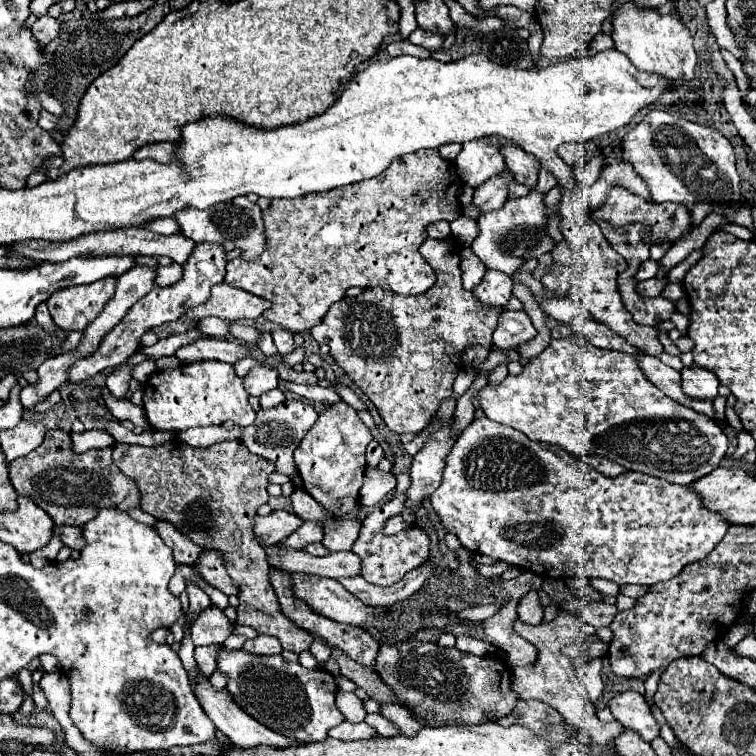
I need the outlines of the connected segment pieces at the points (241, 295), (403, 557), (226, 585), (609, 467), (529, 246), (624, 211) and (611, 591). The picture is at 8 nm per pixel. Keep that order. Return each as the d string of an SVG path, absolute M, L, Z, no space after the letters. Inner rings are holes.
M220 283L212 287L212 295L206 303L186 311L186 315L194 321L202 321L204 317L210 315L228 321L238 321L238 319L258 319L268 307L270 303L266 299L260 299L248 291Z
M398 473L396 475L396 493L394 493L394 499L390 499L388 503L384 505L378 505L374 507L374 511L362 521L362 529L360 529L360 535L352 547L352 551L356 555L362 557L362 577L368 581L368 583L374 583L374 585L394 585L396 581L400 581L410 569L422 565L426 559L428 559L428 535L424 529L420 527L410 527L410 529L404 529L400 531L398 535L384 535L382 533L382 525L384 521L390 517L390 515L396 515L402 511L402 505L404 505L404 491L410 487L410 475L408 473ZM392 503L398 503L392 511Z
M202 551L202 557L198 559L198 563L194 565L196 571L202 575L202 579L206 583L210 583L212 587L220 589L226 595L236 595L236 585L232 583L232 579L226 575L224 569L224 559L220 553L216 551Z
M586 457L584 463L588 463L590 467L594 467L596 471L600 471L606 477L618 477L618 475L626 473L624 467L618 467L618 463L610 461L610 459L602 459L602 457Z
M530 191L530 195L520 199L508 199L502 209L478 217L480 235L472 243L472 251L488 269L496 269L506 275L512 275L528 259L538 259L540 255L554 249L552 239L546 235L542 199L544 195L540 195L538 191Z
M614 185L610 189L606 203L592 211L592 219L604 219L612 227L626 227L626 225L632 225L632 223L642 223L642 233L644 233L642 239L648 245L662 245L662 243L678 241L692 227L690 211L684 205L676 205L676 203L650 203L648 199L644 199L640 195L634 195L632 191L628 191L628 189L620 187L620 185Z
M600 578L591 579L590 585L595 590L604 595L615 597L616 595L619 594L619 586L616 583L606 579L600 579Z

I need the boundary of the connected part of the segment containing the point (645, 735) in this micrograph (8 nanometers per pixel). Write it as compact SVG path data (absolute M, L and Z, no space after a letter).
M636 691L618 693L608 701L608 707L616 721L620 721L626 729L636 731L644 741L652 741L660 735L660 725L652 717L644 697Z

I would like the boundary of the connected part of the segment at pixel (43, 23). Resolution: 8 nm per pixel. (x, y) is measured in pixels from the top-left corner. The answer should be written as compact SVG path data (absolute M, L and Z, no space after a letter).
M48 15L36 19L36 23L30 27L32 35L36 37L36 41L40 43L42 49L44 49L44 47L58 35L58 29L60 29L58 19L52 19L52 17L48 17Z

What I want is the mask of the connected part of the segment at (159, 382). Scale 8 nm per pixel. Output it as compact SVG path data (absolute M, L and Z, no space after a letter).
M220 361L184 363L178 369L152 373L144 383L144 413L148 425L156 431L186 431L190 427L222 425L224 421L252 425L256 419L242 379L236 377L230 363Z

